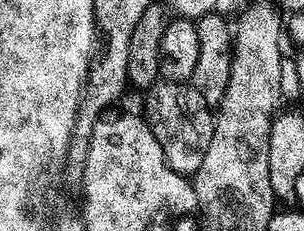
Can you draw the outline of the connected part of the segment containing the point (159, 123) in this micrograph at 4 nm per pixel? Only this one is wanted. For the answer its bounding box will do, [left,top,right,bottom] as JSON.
[144,79,215,175]

